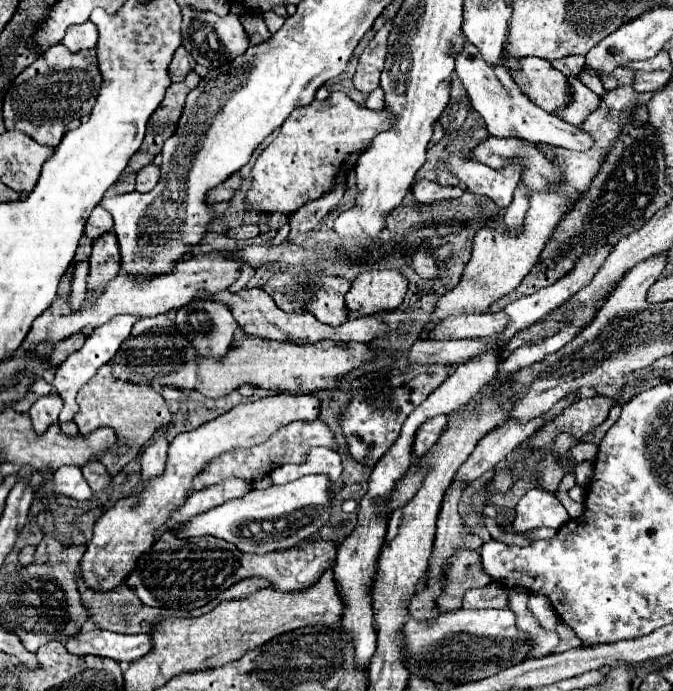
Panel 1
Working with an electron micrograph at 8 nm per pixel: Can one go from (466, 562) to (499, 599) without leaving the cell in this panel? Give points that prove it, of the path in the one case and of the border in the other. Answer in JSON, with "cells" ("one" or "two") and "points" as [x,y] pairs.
{"cells":"two","points":[[463,609],[463,599],[468,590],[483,588],[492,582]]}

